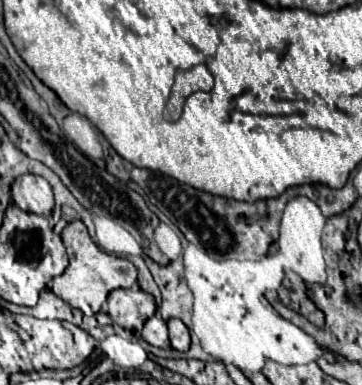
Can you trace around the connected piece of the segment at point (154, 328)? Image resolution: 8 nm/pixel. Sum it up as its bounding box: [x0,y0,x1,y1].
[142,315,170,349]

